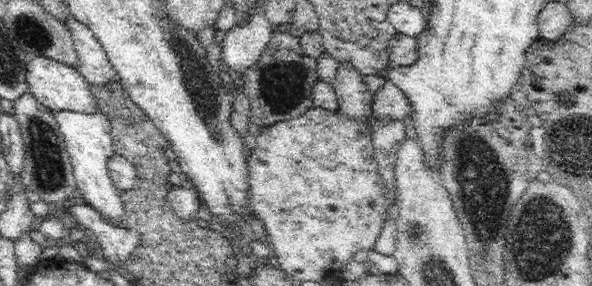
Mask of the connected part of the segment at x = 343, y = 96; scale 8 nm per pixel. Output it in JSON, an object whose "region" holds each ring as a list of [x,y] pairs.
{"region":[[[350,61],[338,63],[330,83],[343,115],[366,120],[373,113],[373,92],[364,83],[364,76]]]}

